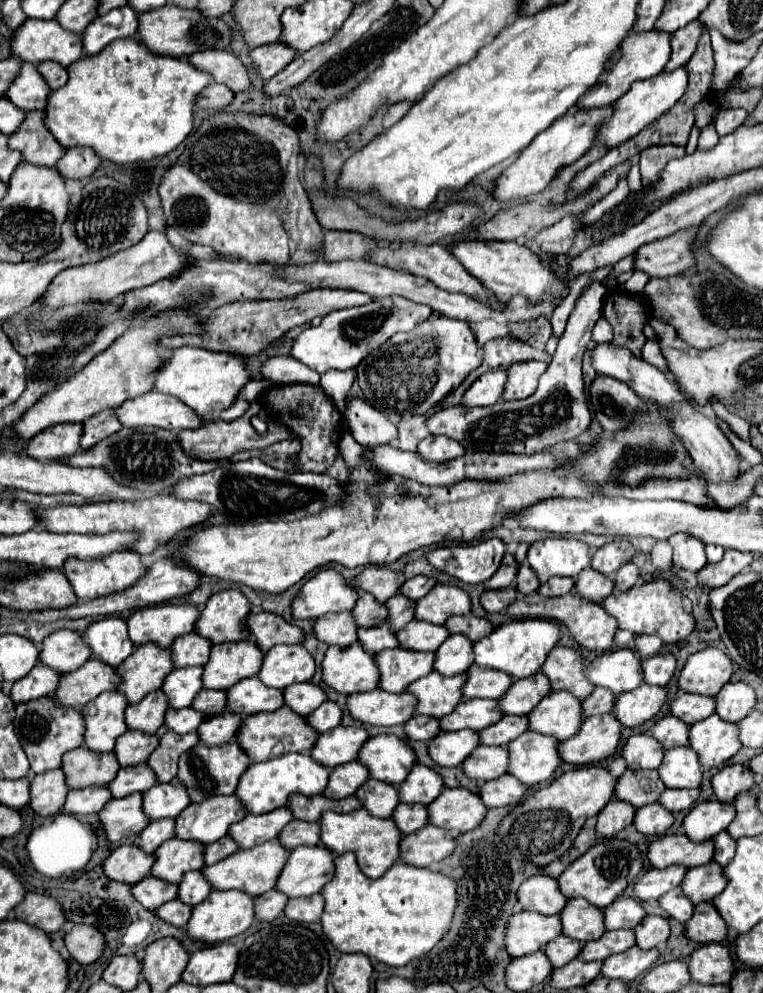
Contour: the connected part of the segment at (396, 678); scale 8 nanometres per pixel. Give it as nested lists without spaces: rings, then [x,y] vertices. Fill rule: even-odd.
[[[397,647],[397,649],[385,649],[377,653],[375,659],[381,671],[379,689],[389,693],[403,693],[413,681],[433,671],[435,655]]]

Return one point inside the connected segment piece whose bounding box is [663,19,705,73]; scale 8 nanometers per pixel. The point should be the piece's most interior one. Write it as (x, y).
(683, 43)

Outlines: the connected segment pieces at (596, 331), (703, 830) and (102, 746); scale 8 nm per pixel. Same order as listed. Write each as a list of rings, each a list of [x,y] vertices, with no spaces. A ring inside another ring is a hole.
[[[599,319],[595,323],[595,327],[593,327],[593,341],[595,343],[603,343],[603,339],[611,341],[611,337],[613,337],[613,329],[609,327],[609,323],[605,319]]]
[[[705,801],[695,805],[685,821],[685,833],[689,835],[689,839],[693,841],[709,841],[713,839],[717,833],[725,831],[729,827],[729,823],[735,817],[735,807],[729,803],[721,803],[721,801]]]
[[[121,691],[101,693],[95,701],[81,707],[85,715],[85,747],[91,751],[113,751],[115,741],[127,731],[125,709],[127,699]]]

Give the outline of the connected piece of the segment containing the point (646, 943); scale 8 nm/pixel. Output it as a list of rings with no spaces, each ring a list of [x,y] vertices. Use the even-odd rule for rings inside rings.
[[[647,915],[637,927],[637,945],[641,949],[661,947],[669,939],[669,921],[665,917]]]

